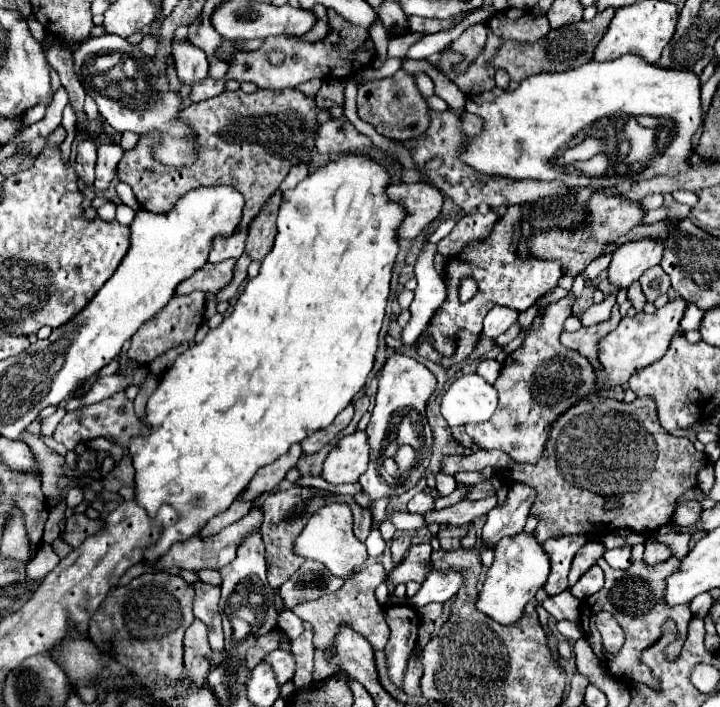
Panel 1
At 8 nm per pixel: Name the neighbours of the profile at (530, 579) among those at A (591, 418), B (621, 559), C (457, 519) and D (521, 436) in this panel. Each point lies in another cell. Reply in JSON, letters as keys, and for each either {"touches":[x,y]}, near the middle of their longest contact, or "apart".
{"A":{"touches":[535,538]},"B":"apart","C":"apart","D":"apart"}

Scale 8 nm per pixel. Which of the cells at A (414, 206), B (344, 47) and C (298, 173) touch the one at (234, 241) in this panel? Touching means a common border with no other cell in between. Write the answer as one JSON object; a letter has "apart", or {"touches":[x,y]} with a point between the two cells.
{"A":"apart","B":"apart","C":"apart"}

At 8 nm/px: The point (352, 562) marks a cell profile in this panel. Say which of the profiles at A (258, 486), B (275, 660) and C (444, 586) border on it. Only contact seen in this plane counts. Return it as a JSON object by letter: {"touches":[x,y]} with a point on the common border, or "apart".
{"A":"apart","B":"apart","C":"apart"}

